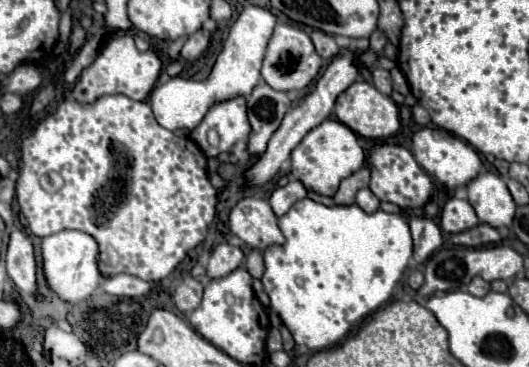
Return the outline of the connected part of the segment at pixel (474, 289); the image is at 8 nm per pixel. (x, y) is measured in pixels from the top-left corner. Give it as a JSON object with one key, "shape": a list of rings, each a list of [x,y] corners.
{"shape":[[[474,277],[470,281],[470,285],[468,285],[468,293],[476,295],[476,297],[484,297],[488,291],[490,291],[490,283],[484,281],[484,279],[480,279],[480,277]]]}

